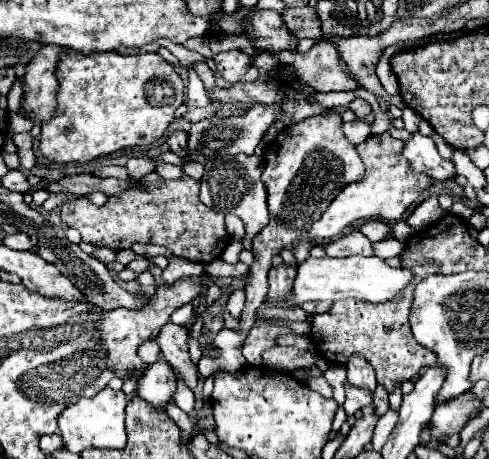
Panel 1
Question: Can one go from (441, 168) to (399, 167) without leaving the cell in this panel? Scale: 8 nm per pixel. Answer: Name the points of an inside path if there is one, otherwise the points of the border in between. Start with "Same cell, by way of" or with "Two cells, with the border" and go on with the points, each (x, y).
Two cells, with the border (405, 143), (403, 154), (404, 157), (410, 162), (410, 165), (413, 167), (413, 170), (417, 171), (418, 173), (427, 175), (429, 178), (432, 179)

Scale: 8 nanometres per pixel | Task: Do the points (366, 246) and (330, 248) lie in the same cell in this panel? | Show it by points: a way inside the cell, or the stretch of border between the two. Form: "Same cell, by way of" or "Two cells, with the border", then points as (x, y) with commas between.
Same cell, by way of (355, 242)

